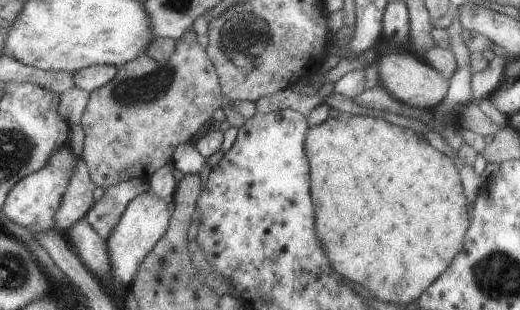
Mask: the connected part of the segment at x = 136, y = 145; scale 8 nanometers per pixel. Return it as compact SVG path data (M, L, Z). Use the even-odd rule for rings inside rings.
M186 29L176 41L174 51L164 65L150 59L146 54L139 55L117 68L116 75L108 83L89 93L79 121L85 135L80 158L85 161L89 178L95 187L104 190L132 178L144 180L146 183L156 169L170 161L174 148L179 143L192 139L192 135L208 119L212 119L212 115L223 104L224 97L216 70L205 52L205 47L196 40L194 30Z

